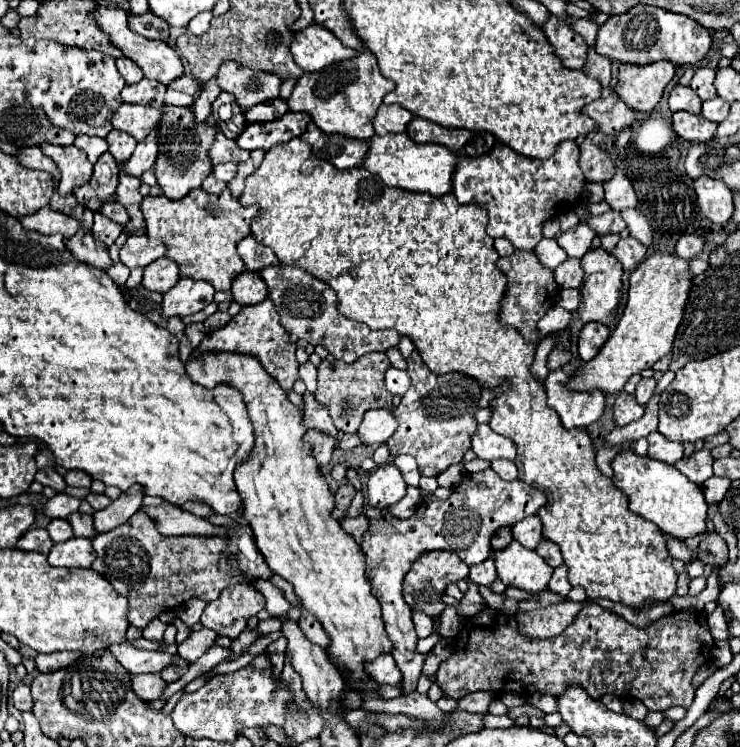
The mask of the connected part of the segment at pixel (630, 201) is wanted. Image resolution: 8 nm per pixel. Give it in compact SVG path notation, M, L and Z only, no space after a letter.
M620 171L616 173L616 177L612 177L612 181L604 183L604 191L606 191L606 203L616 211L636 207L636 203L638 203L632 183Z

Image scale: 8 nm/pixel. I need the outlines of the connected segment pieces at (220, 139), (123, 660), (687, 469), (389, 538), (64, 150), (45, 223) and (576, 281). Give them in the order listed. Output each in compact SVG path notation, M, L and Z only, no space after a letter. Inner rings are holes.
M212 115L206 119L206 123L216 129L214 143L212 143L210 151L208 151L208 157L210 157L210 161L212 161L214 167L220 165L220 163L228 163L228 161L232 161L232 163L242 163L242 161L246 161L246 159L250 157L250 151L240 149L234 139L228 139L228 137L220 131L220 127L218 127L218 123L214 121Z
M128 641L124 645L112 645L110 653L132 675L160 673L160 669L164 669L164 665L168 665L168 661L172 661L172 655L166 655L160 651L142 651L142 649L132 647L132 643L128 643Z
M700 449L694 451L690 457L682 457L680 461L676 461L674 467L684 473L692 483L702 485L708 477L712 477L712 463L714 457L710 455L710 449Z
M492 469L474 473L472 477L464 477L458 487L454 487L452 495L446 501L438 497L430 497L430 501L422 503L418 511L410 519L394 517L388 507L368 507L364 515L368 517L370 525L364 531L362 551L366 553L366 577L372 585L374 597L380 601L382 619L392 641L392 657L402 671L402 685L404 695L416 691L416 683L422 671L424 655L416 651L416 631L412 621L412 611L402 599L402 581L416 557L426 551L448 549L458 553L458 557L466 565L478 565L490 557L490 537L500 527L512 527L528 515L536 515L540 507L544 507L544 493L520 479L504 481ZM448 519L448 529L446 529Z
M42 143L40 149L52 157L62 171L60 183L58 183L58 193L70 193L72 189L84 185L92 177L92 163L86 159L86 153L76 149L74 145L60 147L60 145L50 145Z
M44 205L42 209L38 209L32 215L18 217L18 221L24 225L24 229L32 229L32 231L40 231L40 233L60 233L66 239L72 237L72 233L76 233L76 229L80 227L80 223L74 217L56 213L56 211L52 211L50 205Z
M566 259L556 271L554 271L556 283L560 285L560 289L568 289L568 287L580 287L584 281L584 271L580 267L580 259Z

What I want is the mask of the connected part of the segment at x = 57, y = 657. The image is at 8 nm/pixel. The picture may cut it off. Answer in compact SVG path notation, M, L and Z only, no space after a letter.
M48 653L48 655L36 655L36 669L40 673L50 673L56 671L64 665L72 665L72 661L76 661L76 657L84 657L82 653Z

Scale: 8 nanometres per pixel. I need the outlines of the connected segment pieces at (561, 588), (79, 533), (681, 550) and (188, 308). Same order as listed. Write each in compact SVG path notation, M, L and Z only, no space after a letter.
M560 565L554 569L552 573L552 579L548 581L548 591L550 593L556 593L556 595L562 595L562 597L568 597L568 591L572 589L572 585L568 585L568 579L566 579L566 565Z
M72 513L68 517L72 529L74 529L74 535L76 537L86 537L86 539L92 539L96 533L94 533L94 521L92 521L92 515L84 515L84 513Z
M668 537L668 539L666 539L666 545L668 545L670 555L672 555L674 559L684 561L684 563L686 563L686 561L692 561L692 559L698 557L698 553L692 551L692 549L688 549L684 541L672 541L672 537Z
M182 279L164 293L164 317L186 317L202 311L214 299L214 287L208 281Z

